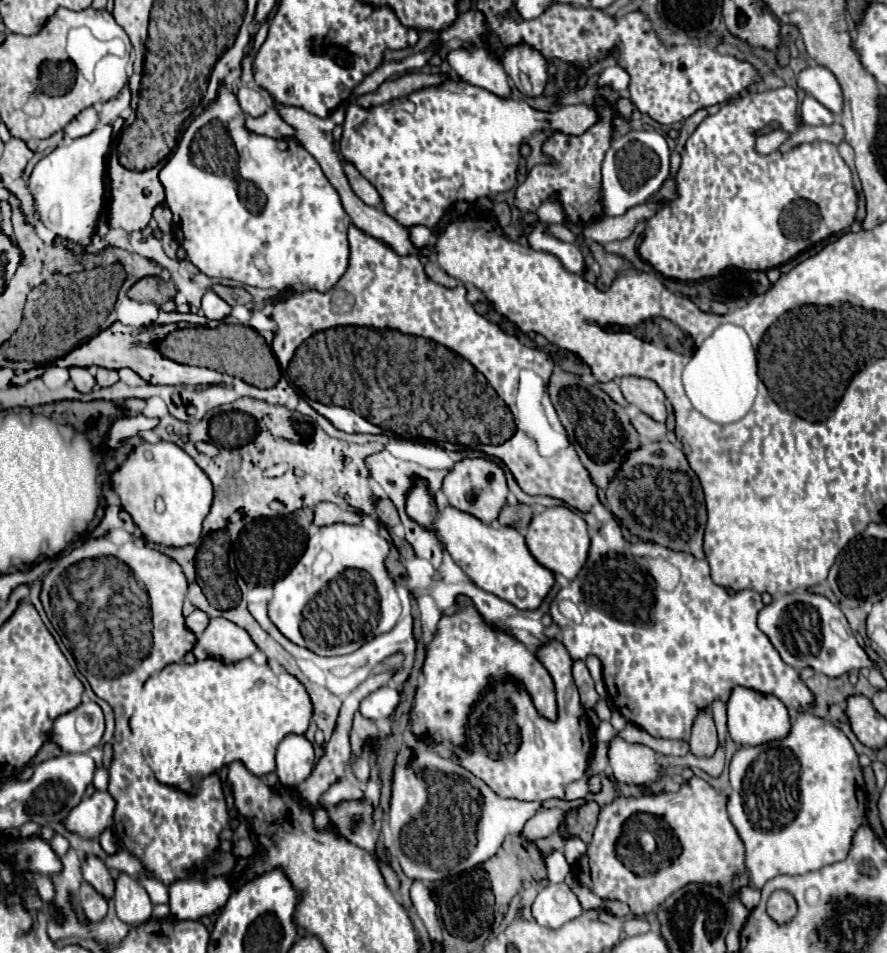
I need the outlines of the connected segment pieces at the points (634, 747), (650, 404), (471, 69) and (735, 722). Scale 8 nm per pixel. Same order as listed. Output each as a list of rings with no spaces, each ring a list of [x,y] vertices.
[[[620,737],[610,741],[610,769],[618,783],[646,787],[660,779],[662,767],[658,763],[658,753],[646,745],[628,743]]]
[[[622,377],[620,389],[630,405],[636,405],[640,411],[644,411],[658,423],[666,421],[666,397],[654,381],[642,377]]]
[[[462,45],[452,49],[446,55],[446,61],[462,81],[488,89],[494,95],[510,97],[510,85],[508,85],[504,67],[500,59],[488,49],[474,49],[474,47]]]
[[[734,687],[726,703],[728,733],[738,745],[760,745],[772,739],[782,739],[790,731],[790,717],[784,703],[774,695],[764,695],[748,687]]]

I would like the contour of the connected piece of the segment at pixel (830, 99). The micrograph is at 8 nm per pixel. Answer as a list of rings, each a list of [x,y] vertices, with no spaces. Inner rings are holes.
[[[820,65],[806,67],[798,75],[798,85],[808,95],[816,97],[834,115],[840,115],[840,111],[842,111],[842,89],[840,89],[836,77],[826,67],[820,67]]]

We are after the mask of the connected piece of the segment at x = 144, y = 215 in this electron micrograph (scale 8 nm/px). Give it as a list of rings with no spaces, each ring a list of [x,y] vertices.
[[[116,148],[112,149],[107,165],[107,175],[110,177],[110,195],[112,195],[110,219],[108,219],[110,227],[120,227],[120,229],[132,233],[132,231],[142,231],[148,225],[148,221],[152,219],[154,207],[160,205],[166,197],[164,187],[158,178],[161,169],[160,163],[146,171],[132,171],[120,167],[118,151]]]

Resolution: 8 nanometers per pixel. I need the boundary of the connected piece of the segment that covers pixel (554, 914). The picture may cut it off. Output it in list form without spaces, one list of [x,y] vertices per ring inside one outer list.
[[[566,883],[546,885],[538,891],[532,903],[532,917],[538,925],[548,925],[550,929],[558,929],[566,921],[572,921],[582,913],[580,901],[570,891]]]

